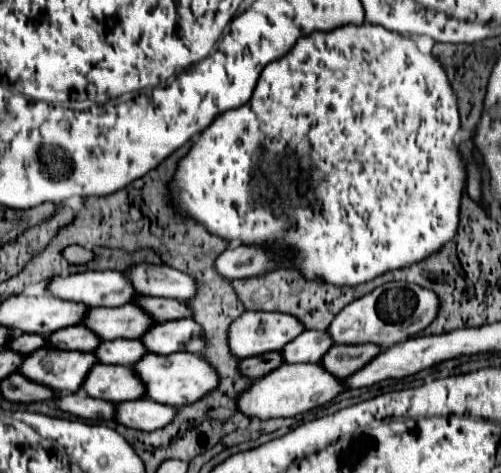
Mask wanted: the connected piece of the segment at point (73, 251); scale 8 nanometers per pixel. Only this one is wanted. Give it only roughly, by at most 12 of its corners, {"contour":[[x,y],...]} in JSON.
{"contour":[[78,245],[66,247],[62,255],[68,263],[84,265],[94,259],[92,251]]}

